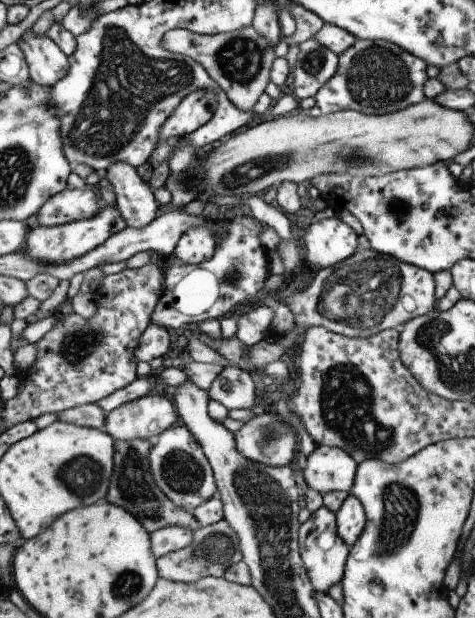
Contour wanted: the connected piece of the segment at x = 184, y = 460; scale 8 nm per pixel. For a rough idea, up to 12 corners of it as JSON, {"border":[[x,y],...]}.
{"border":[[185,426],[155,438],[153,480],[179,509],[217,496],[213,468]]}

